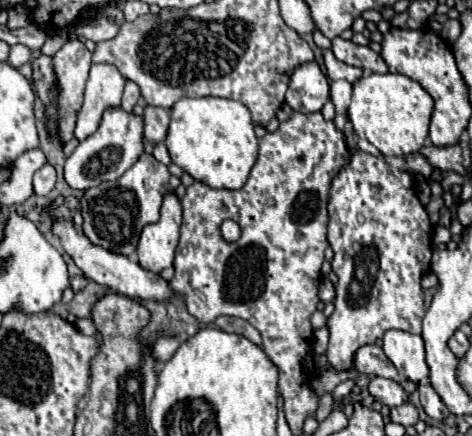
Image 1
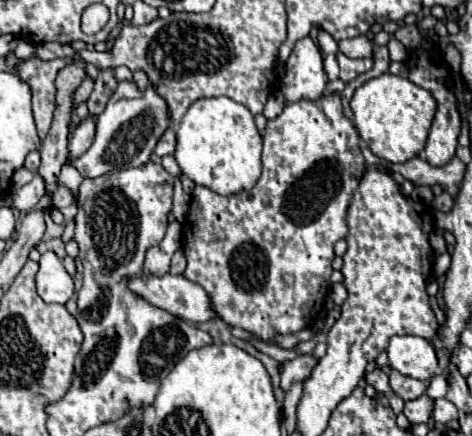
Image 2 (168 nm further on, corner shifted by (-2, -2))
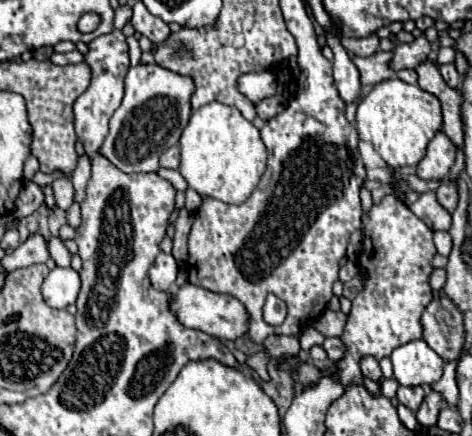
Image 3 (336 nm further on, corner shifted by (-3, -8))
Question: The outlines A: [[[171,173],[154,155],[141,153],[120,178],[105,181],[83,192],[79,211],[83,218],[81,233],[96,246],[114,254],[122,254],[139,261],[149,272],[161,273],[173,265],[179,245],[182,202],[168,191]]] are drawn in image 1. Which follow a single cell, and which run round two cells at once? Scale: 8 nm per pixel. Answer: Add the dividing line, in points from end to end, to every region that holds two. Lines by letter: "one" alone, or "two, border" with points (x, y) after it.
A: two, border (169, 192), (163, 197), (159, 218), (154, 223), (149, 223), (139, 233), (135, 256)

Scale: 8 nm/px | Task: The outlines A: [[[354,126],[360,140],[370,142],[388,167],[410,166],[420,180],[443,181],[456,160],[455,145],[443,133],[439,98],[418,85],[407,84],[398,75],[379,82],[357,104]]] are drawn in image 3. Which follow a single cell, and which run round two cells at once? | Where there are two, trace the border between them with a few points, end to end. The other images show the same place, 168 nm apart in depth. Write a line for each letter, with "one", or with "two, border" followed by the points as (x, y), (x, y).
A: two, border (441, 131), (428, 142), (424, 155), (412, 169)

